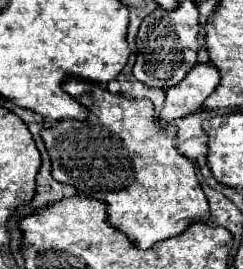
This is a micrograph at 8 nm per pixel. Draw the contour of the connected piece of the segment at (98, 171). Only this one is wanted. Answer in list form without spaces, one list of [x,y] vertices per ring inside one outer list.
[[[68,79],[64,91],[80,101],[90,113],[84,121],[64,119],[58,121],[56,127],[42,131],[42,139],[52,159],[52,177],[58,183],[68,183],[76,187],[80,195],[108,203],[108,221],[126,233],[138,249],[150,249],[162,239],[180,235],[190,223],[208,221],[208,199],[200,189],[196,169],[190,159],[180,155],[174,147],[174,133],[156,123],[152,101],[112,95],[106,87],[84,79]]]

